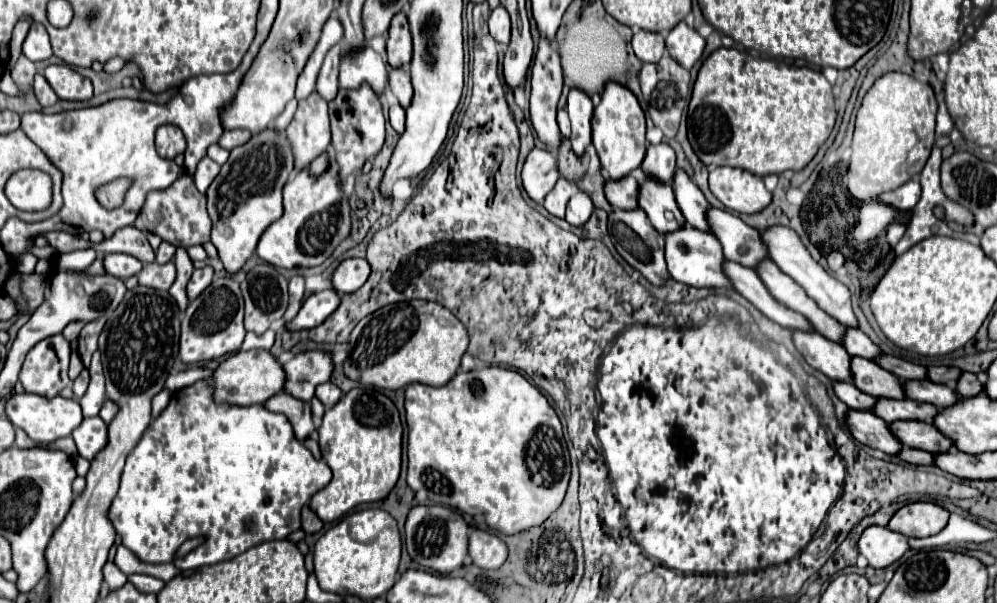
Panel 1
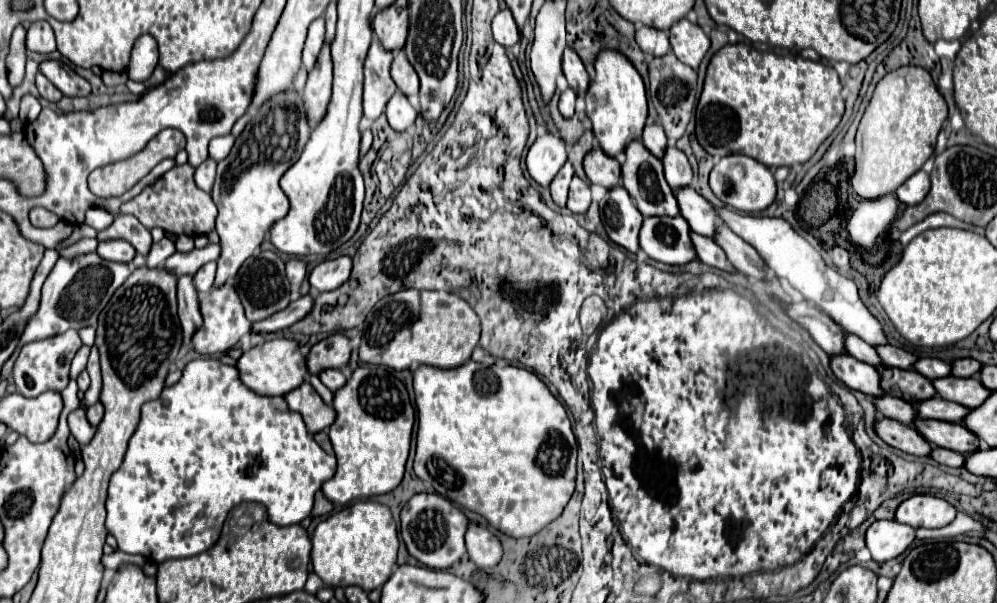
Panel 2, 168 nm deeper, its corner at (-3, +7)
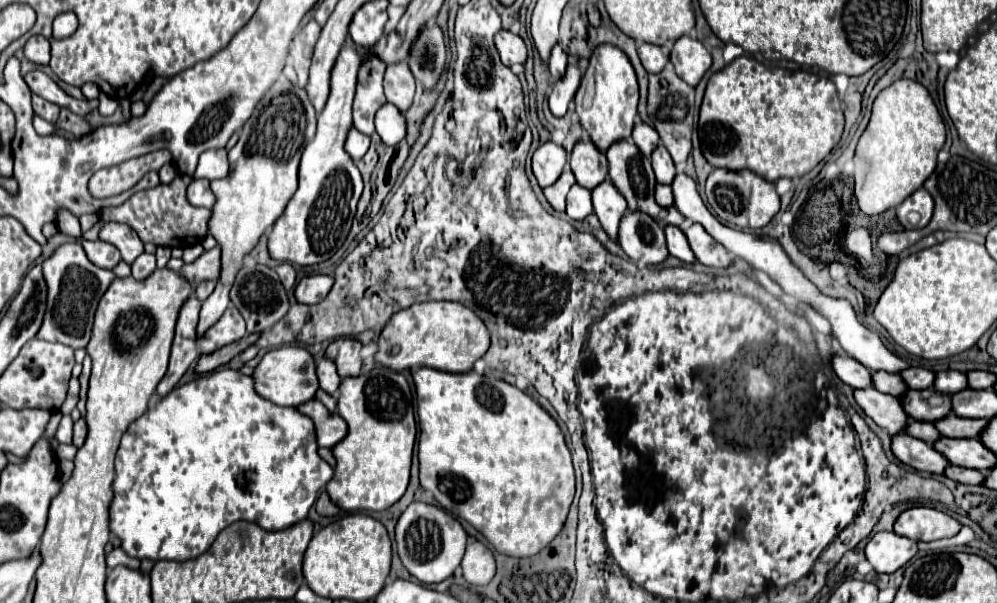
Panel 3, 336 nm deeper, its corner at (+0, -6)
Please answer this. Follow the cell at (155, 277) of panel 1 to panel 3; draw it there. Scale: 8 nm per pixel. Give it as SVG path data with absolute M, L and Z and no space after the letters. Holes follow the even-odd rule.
M216 245L212 251L204 251L194 263L184 265L180 269L180 275L186 277L188 283L196 285L204 279L218 279L218 269L220 269L220 249Z

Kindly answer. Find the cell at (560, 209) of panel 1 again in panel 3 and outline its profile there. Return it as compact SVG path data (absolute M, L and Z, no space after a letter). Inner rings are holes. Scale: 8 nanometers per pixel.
M566 167L564 173L560 175L560 179L558 179L554 185L550 185L550 187L544 189L544 195L546 195L548 203L550 203L556 211L560 211L560 213L564 211L564 205L566 205L566 193L570 191L570 187L572 187L574 183L576 183L574 173L572 173L570 167Z

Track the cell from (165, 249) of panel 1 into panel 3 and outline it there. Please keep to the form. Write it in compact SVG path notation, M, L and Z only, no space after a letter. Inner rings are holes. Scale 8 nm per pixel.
M142 253L134 263L132 263L132 277L134 279L146 279L156 271L156 255Z

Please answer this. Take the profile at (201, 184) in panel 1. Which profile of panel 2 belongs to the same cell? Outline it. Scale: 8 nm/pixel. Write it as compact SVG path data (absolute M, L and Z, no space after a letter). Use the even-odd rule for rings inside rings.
M207 158L197 170L195 170L195 184L205 190L205 192L211 192L211 186L213 186L213 180L215 180L215 168L217 168L217 162Z

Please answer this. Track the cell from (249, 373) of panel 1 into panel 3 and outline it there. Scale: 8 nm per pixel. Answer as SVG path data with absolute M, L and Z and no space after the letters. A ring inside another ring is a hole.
M278 347L270 349L262 361L256 365L254 373L254 389L260 397L266 401L272 401L274 405L282 407L298 407L314 397L318 391L318 379L316 379L316 363L312 355L302 347Z

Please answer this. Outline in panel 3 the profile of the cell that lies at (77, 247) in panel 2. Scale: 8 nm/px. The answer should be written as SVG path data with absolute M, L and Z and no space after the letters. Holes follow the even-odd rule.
M58 211L58 221L56 221L58 229L64 231L66 235L74 237L76 241L82 241L82 231L80 231L80 223L78 217L74 217L70 211Z

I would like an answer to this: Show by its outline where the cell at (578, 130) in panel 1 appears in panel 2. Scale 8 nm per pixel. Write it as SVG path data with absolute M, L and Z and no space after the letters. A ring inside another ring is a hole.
M567 46L563 52L563 74L577 94L585 94L585 90L589 88L589 74L571 46Z

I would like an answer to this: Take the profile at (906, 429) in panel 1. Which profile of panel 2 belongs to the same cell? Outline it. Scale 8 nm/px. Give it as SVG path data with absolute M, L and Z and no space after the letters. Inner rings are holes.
M915 420L917 430L935 446L955 450L959 454L971 454L981 444L969 428L961 426L959 422L941 422L941 420Z

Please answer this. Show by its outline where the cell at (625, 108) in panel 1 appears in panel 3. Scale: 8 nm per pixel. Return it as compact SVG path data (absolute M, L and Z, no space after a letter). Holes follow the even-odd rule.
M602 45L594 51L574 103L582 127L602 153L608 151L610 145L632 137L634 119L638 115L638 81L634 67L618 47Z

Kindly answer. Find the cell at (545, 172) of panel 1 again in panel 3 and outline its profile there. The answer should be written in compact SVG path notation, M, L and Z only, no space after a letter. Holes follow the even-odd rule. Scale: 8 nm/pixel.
M552 141L542 143L532 157L532 171L534 177L538 179L538 185L544 189L548 185L552 185L562 169L566 165L566 149L560 145L554 145Z

